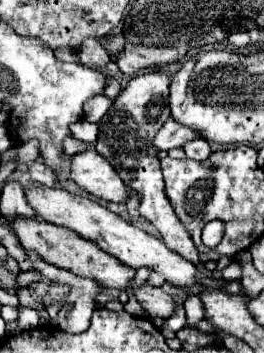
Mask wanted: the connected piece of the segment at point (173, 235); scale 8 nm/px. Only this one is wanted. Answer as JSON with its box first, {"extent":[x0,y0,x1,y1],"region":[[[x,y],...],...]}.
{"extent":[94,71,200,265],"region":[[[158,71],[142,73],[134,79],[130,79],[128,85],[124,87],[124,91],[116,97],[114,105],[108,109],[108,113],[98,121],[100,133],[98,133],[98,141],[94,147],[100,155],[104,155],[110,161],[110,165],[118,171],[118,175],[122,177],[122,181],[126,181],[128,187],[134,187],[134,189],[138,189],[138,193],[142,193],[140,215],[144,219],[148,219],[160,231],[164,243],[172,251],[176,251],[178,255],[188,259],[190,263],[200,265],[198,249],[196,249],[190,233],[180,223],[180,219],[176,217],[176,213],[170,205],[170,199],[164,191],[160,161],[156,159],[154,147],[150,147],[150,139],[160,131],[160,127],[170,117],[168,85],[170,85],[170,77],[164,73],[158,73]]]}

